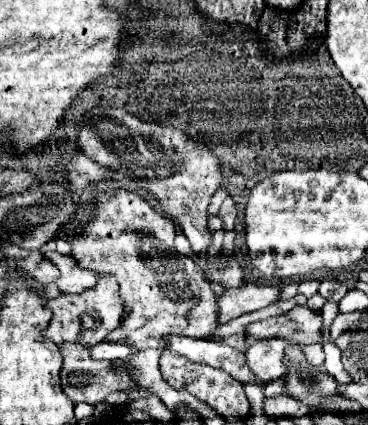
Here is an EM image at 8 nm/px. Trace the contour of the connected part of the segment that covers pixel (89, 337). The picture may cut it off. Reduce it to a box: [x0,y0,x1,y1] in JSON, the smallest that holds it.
[43,276,124,346]

